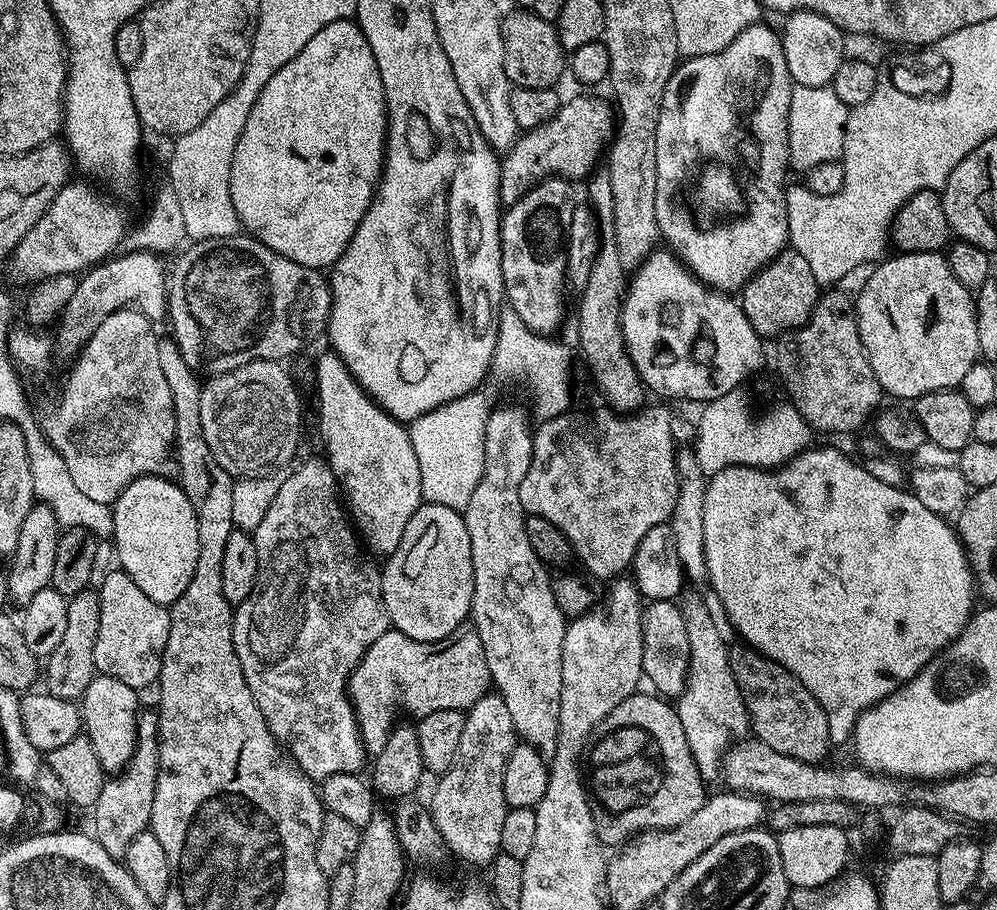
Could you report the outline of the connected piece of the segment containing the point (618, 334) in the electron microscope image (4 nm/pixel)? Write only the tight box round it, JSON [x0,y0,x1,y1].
[576,170,646,414]

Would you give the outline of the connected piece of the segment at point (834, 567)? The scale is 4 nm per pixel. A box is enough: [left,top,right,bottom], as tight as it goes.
[703,446,978,745]

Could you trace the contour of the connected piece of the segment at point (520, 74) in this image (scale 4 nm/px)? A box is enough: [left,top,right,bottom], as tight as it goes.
[500,10,566,88]

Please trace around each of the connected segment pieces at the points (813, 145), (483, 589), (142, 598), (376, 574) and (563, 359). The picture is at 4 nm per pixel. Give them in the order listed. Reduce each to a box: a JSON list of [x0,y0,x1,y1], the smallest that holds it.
[[788,86,848,174],[462,404,568,758],[94,570,170,690],[232,459,390,782],[492,307,572,422]]

